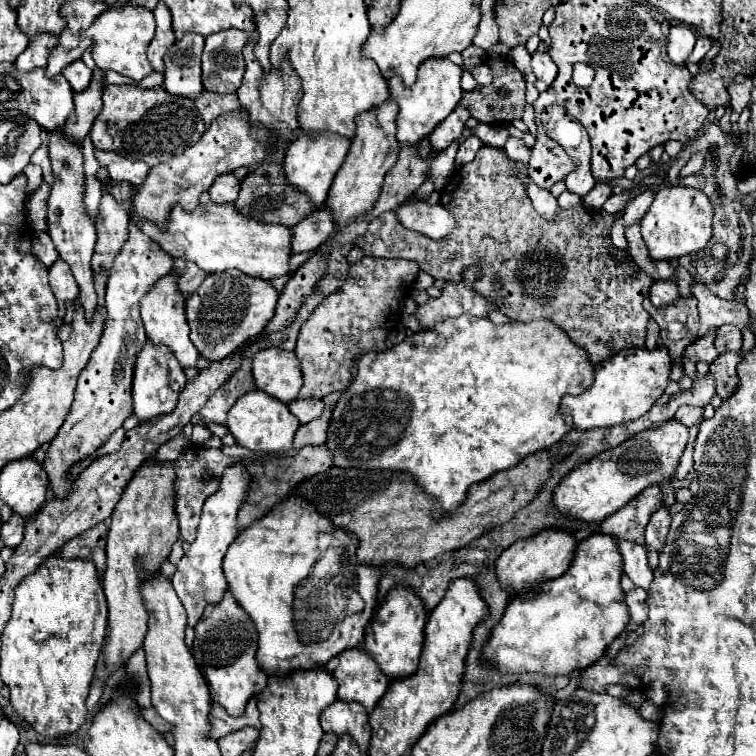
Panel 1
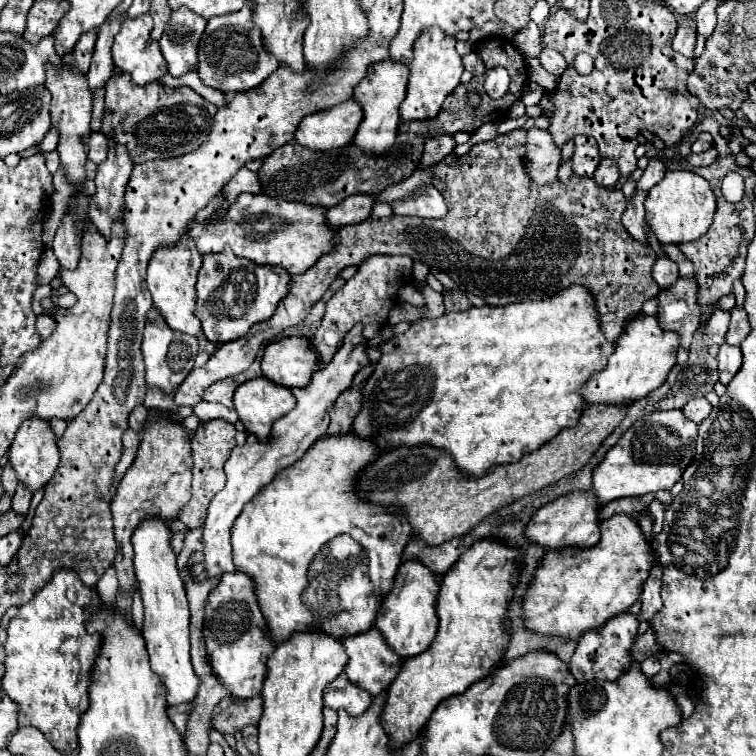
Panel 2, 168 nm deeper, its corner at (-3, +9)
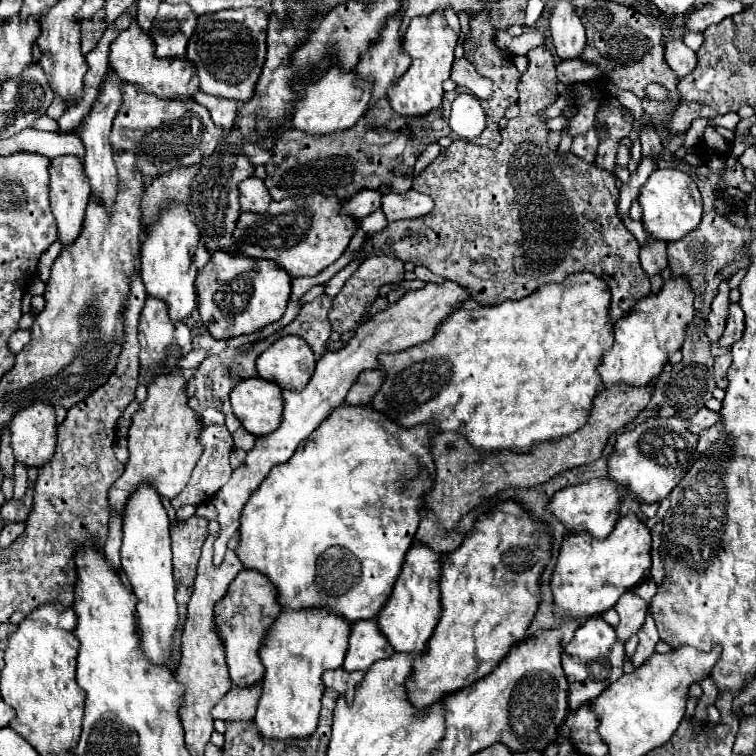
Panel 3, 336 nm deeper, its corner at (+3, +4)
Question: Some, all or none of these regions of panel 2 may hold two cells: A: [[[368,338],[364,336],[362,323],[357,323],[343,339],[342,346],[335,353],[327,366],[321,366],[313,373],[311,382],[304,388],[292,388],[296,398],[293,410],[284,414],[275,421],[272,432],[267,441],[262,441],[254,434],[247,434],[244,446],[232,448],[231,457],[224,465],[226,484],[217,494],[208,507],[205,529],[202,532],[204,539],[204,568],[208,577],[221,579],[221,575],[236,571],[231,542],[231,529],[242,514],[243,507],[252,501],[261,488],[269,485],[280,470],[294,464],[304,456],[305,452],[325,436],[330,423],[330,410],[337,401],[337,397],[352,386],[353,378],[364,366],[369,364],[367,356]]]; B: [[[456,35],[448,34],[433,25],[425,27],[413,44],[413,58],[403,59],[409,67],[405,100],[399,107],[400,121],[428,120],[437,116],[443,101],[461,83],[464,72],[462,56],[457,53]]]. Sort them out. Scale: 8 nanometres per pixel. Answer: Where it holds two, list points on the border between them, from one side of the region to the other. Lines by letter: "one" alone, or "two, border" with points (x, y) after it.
A: one
B: one

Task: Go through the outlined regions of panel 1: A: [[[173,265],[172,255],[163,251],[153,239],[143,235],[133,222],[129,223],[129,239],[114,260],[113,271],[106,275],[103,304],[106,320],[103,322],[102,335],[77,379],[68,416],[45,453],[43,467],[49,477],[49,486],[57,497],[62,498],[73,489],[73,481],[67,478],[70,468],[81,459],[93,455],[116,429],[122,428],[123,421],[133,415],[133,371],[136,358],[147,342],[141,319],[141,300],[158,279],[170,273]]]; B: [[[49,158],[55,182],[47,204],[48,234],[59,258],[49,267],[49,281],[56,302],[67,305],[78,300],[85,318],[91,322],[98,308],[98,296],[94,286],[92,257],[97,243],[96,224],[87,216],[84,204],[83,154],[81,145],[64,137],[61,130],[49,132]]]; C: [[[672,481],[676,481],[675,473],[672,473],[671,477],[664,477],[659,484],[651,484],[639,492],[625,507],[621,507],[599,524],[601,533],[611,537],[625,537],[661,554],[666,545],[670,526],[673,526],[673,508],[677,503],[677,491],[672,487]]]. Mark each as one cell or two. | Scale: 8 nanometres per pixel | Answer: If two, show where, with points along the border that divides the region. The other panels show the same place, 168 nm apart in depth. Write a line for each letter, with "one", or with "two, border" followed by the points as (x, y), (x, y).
A: one
B: two, border (59, 258), (69, 267), (72, 273), (78, 287), (77, 299)
C: two, border (659, 484), (661, 500), (650, 515), (645, 526), (644, 543)

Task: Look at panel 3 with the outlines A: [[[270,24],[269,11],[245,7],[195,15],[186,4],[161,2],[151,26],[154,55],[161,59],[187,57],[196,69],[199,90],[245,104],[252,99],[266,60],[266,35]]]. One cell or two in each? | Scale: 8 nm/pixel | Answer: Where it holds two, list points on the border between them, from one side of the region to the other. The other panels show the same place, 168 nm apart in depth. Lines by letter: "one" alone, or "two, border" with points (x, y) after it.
A: two, border (198, 16), (196, 27), (186, 44), (186, 56)

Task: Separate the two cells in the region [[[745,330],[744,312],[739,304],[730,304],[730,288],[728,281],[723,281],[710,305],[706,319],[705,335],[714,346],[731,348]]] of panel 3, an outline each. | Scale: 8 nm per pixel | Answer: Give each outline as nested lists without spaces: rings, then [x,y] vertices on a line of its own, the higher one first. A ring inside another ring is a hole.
[[[723,281],[716,292],[715,298],[710,305],[709,316],[706,319],[705,335],[714,346],[721,339],[729,316],[730,288],[728,281]]]
[[[730,304],[728,307],[729,316],[726,320],[726,327],[724,329],[718,345],[724,348],[731,348],[741,337],[745,330],[744,312],[739,304]]]

